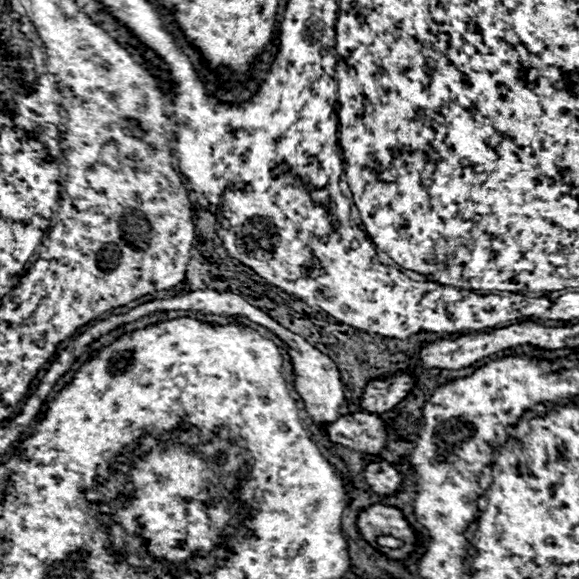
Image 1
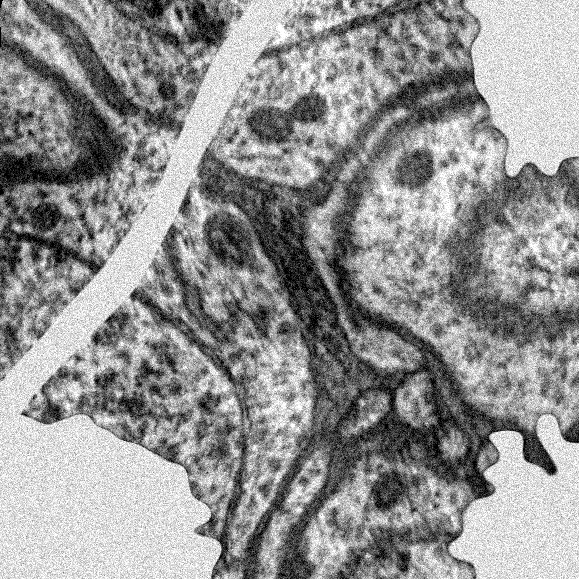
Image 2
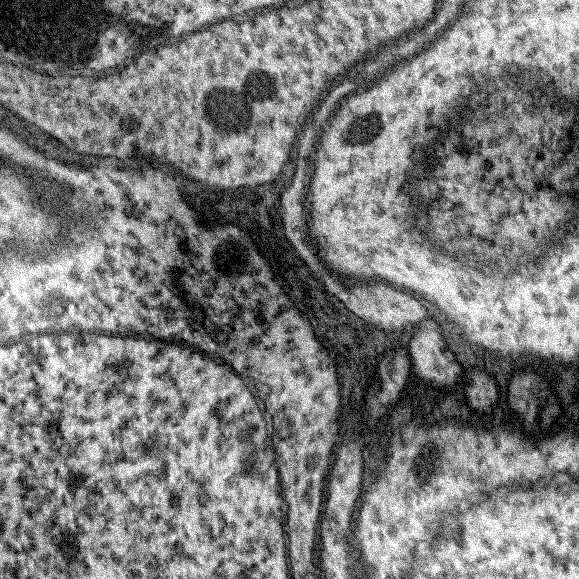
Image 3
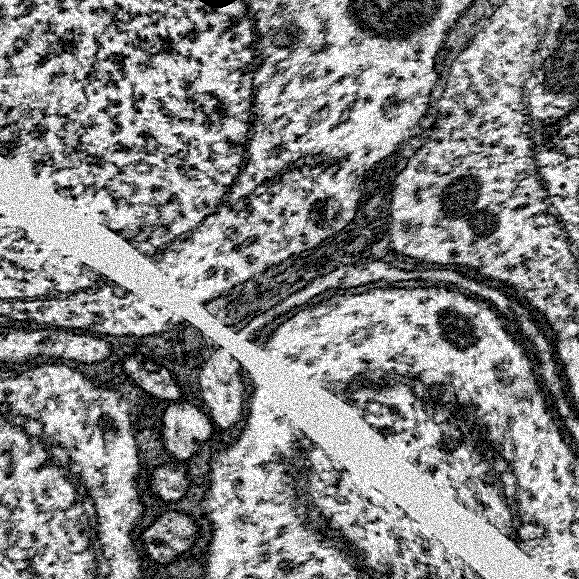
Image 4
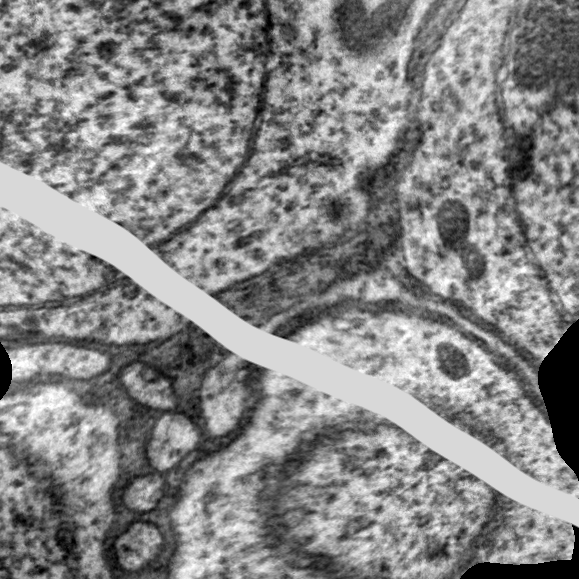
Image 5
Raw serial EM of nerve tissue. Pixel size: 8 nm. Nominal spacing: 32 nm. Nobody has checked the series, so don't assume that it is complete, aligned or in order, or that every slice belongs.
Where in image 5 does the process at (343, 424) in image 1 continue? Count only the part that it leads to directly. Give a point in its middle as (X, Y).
(169, 440)

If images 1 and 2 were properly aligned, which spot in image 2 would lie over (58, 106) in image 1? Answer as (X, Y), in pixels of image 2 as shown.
(168, 33)

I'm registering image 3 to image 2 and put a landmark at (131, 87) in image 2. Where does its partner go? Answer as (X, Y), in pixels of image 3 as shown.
(84, 138)

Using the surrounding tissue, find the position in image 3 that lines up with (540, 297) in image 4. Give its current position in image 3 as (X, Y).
(343, 50)

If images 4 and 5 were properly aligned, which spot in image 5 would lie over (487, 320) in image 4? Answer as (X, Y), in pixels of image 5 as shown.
(478, 355)

